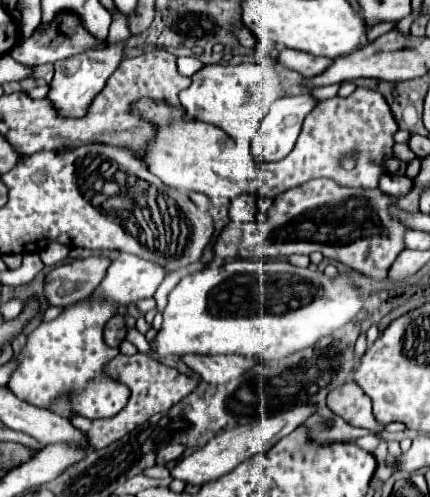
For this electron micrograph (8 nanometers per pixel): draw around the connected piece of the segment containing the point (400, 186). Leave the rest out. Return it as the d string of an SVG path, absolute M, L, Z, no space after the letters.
M384 174L380 177L379 188L389 194L396 197L401 195L406 195L413 186L412 179L407 176L390 176L388 174Z

